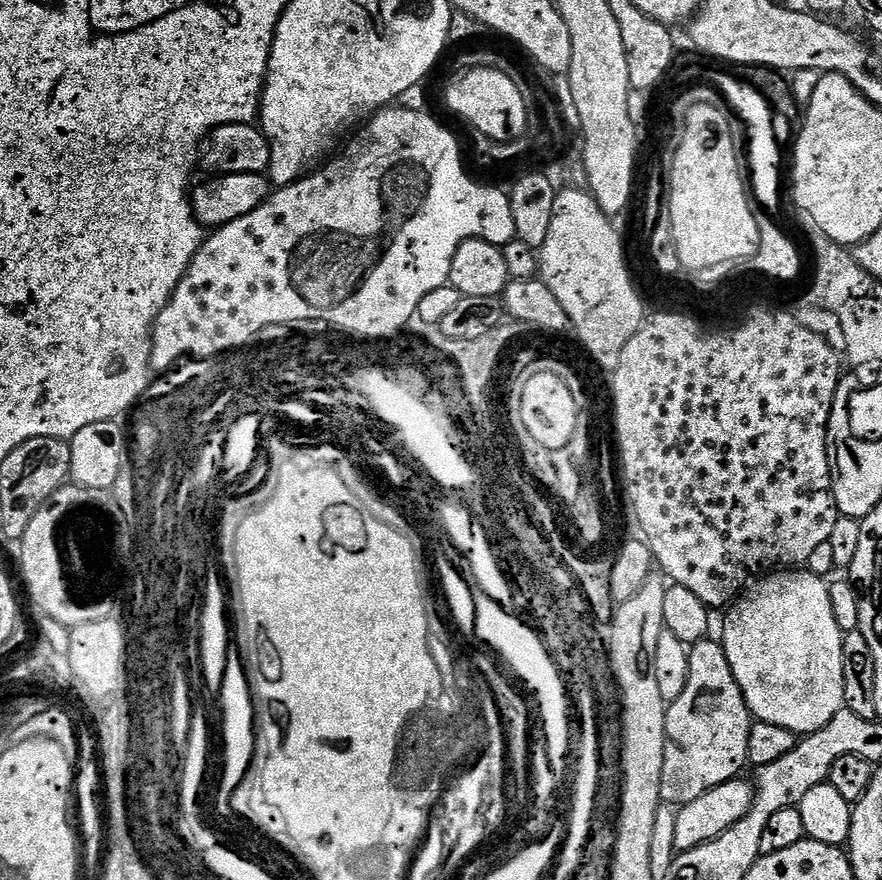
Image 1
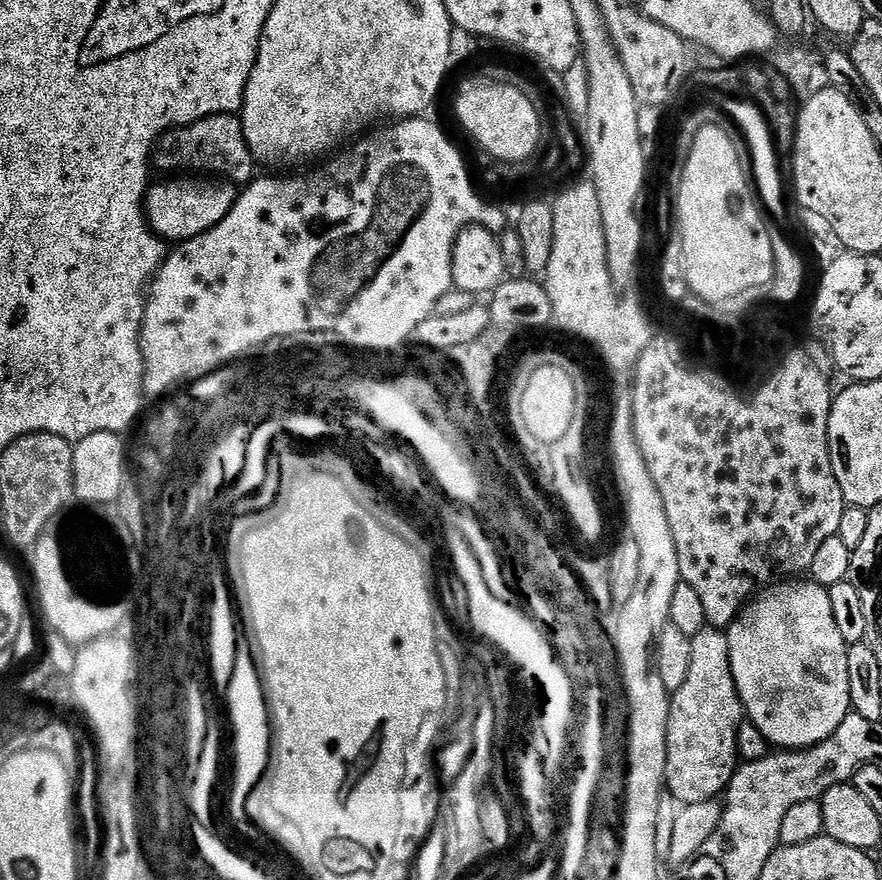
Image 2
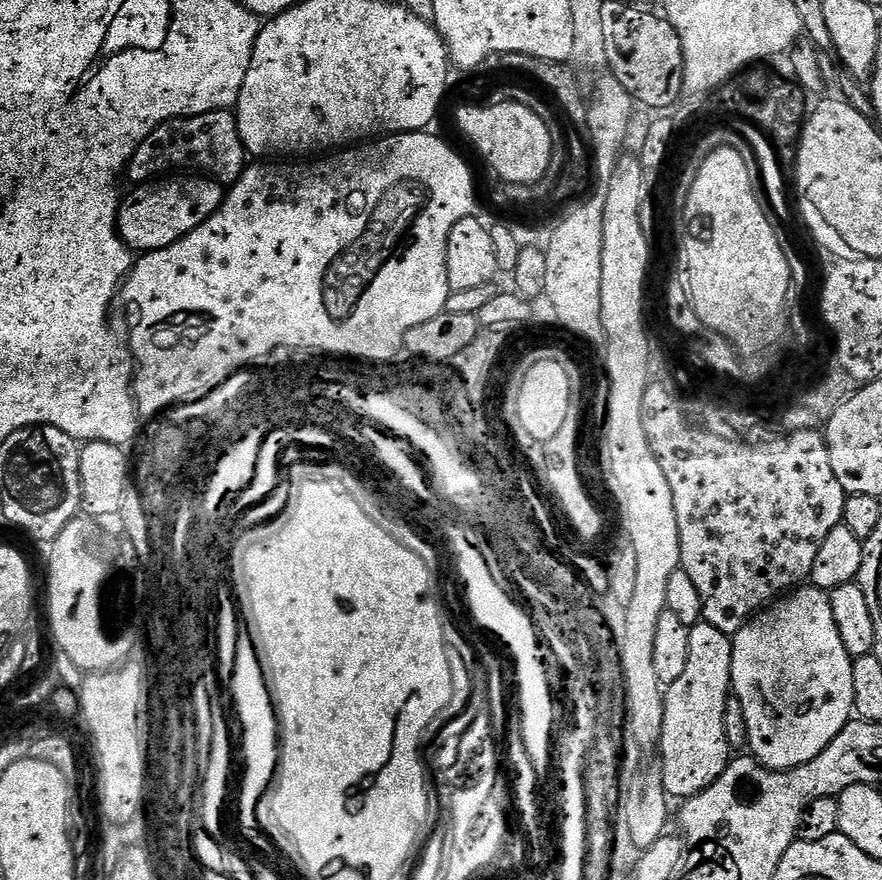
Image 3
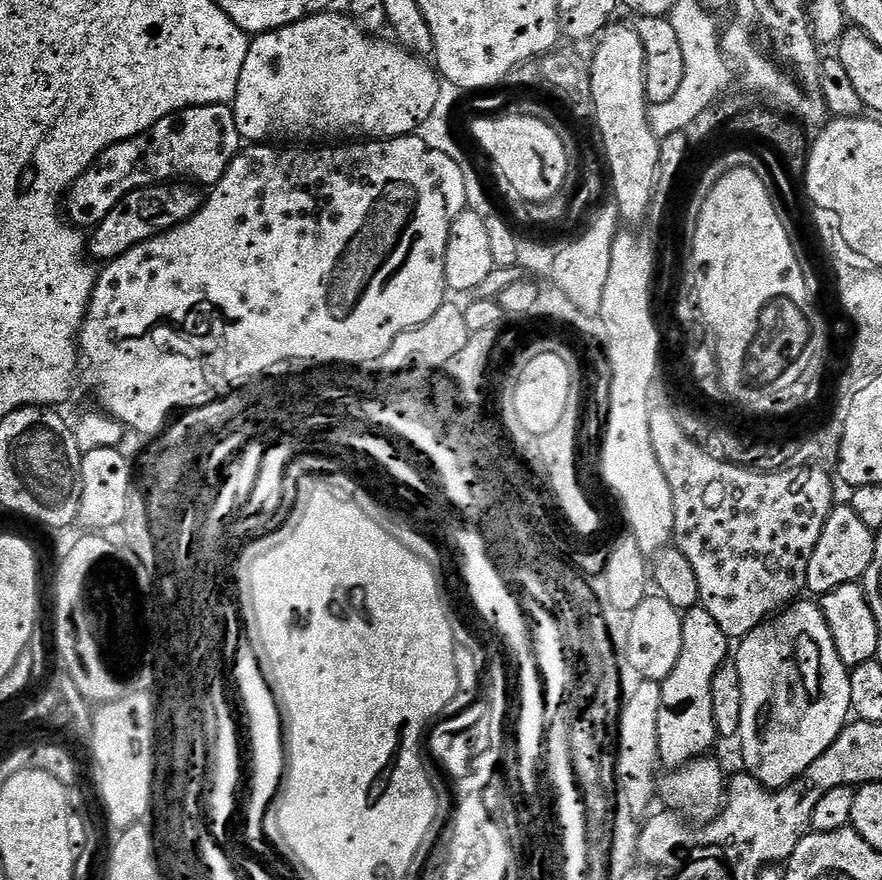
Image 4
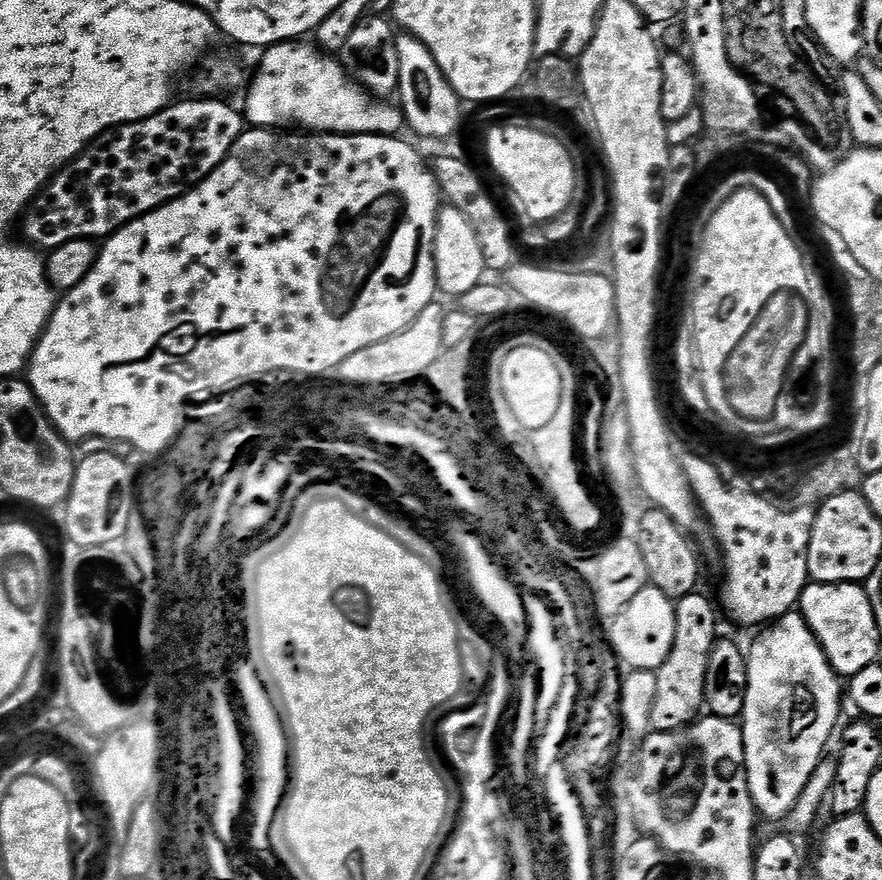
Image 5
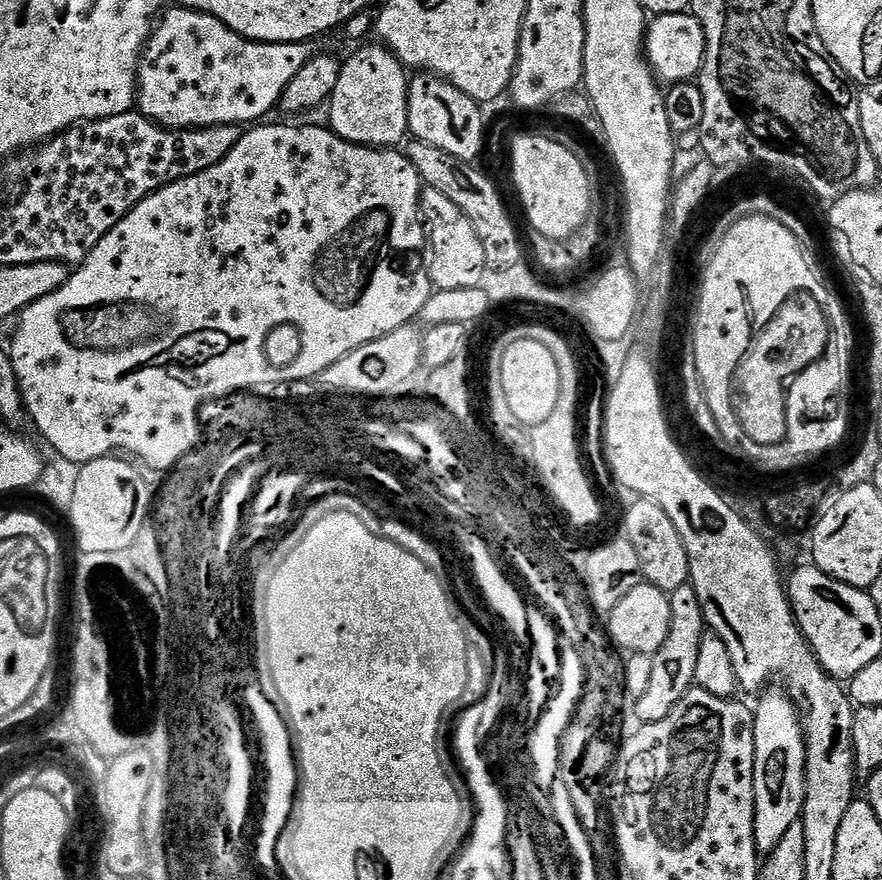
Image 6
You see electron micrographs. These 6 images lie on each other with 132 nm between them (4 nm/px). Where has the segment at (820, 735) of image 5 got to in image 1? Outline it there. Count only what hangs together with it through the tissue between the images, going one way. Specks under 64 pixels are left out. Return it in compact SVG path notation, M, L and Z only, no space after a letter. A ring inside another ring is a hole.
M807 570L773 571L757 579L727 612L724 653L756 720L807 734L822 730L842 711L844 633L834 622L825 577Z

